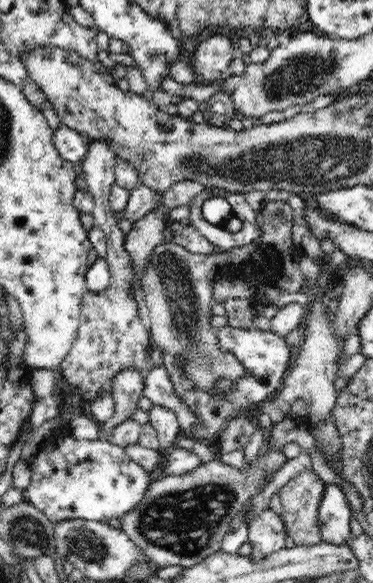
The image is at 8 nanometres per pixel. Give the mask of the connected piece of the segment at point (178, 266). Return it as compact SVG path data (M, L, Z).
M166 242L154 248L141 272L138 282L140 308L153 344L162 352L165 361L176 360L180 371L185 372L185 376L204 393L212 392L218 380L227 379L229 384L236 384L236 380L246 376L247 368L234 353L224 351L219 346L216 328L210 324L214 294L212 286L220 268L249 262L255 249L258 245L247 245L206 257L190 253L174 242Z

